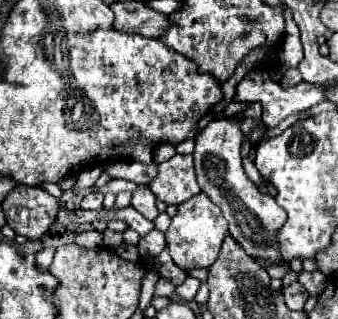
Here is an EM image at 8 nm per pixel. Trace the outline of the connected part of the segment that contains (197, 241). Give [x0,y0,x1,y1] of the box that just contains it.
[165,193,227,271]

